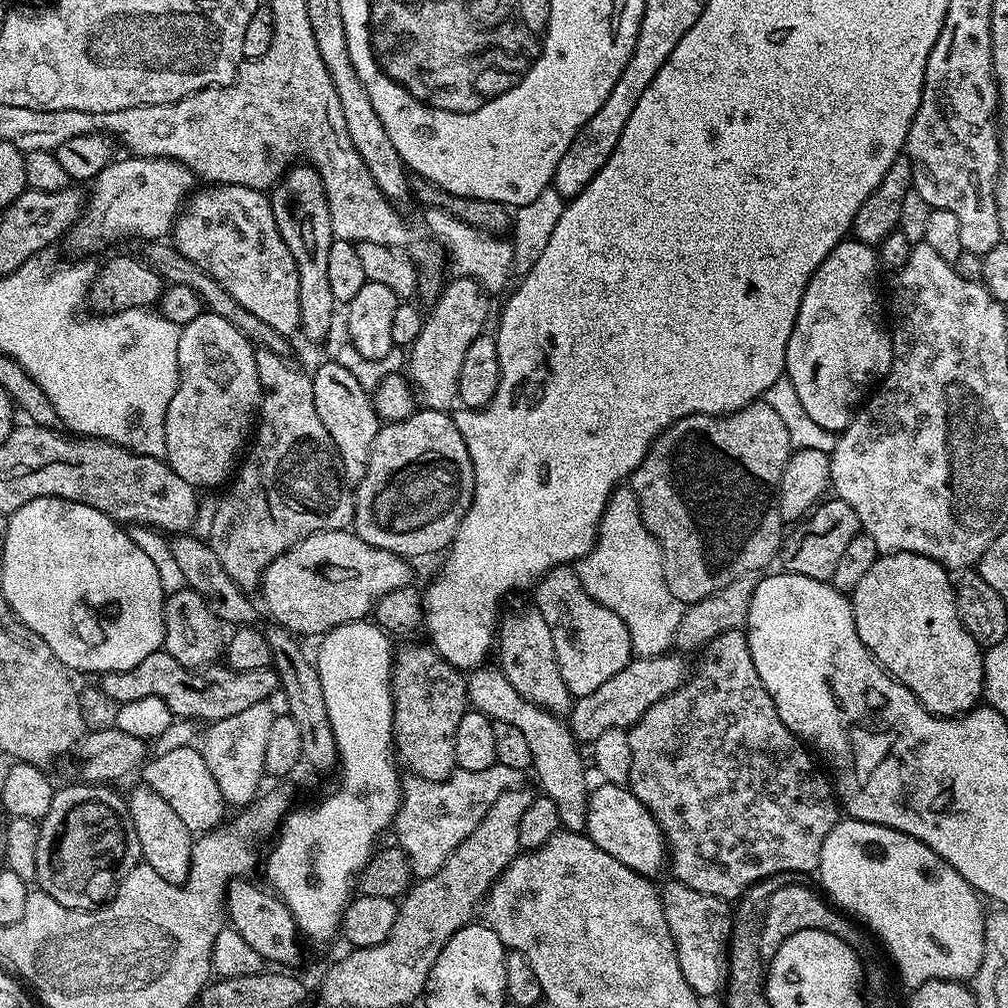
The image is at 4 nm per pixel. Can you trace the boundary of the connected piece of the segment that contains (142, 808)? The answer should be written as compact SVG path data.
M139 786L132 793L127 793L128 817L132 819L134 830L138 834L138 846L143 863L150 865L166 882L184 884L192 865L192 841L194 833L188 829L186 822L154 789Z

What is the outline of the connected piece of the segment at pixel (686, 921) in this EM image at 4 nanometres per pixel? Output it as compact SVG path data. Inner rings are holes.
M671 882L662 888L666 926L670 926L670 934L674 938L674 946L678 950L678 966L682 966L682 978L701 998L716 996L725 991L728 983L728 940L732 936L732 917L729 905L717 896L702 894L698 890L690 890L690 886L679 882Z

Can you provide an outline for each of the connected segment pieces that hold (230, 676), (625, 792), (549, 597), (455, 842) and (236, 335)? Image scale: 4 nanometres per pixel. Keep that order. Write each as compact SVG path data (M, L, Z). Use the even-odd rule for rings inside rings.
M163 650L150 654L150 658L142 658L142 662L138 662L138 666L130 666L130 670L105 672L102 680L104 692L114 698L117 706L134 702L137 698L153 696L162 698L162 702L170 706L173 717L180 719L181 716L184 720L203 722L215 722L234 714L242 714L242 710L263 700L268 701L270 694L274 694L274 690L280 687L279 675L272 666L241 672L233 672L227 666L193 670L182 666L178 658L170 658L170 654Z
M600 782L588 793L588 813L586 814L586 835L596 843L602 850L606 850L606 854L610 854L614 858L618 858L618 862L622 862L622 866L630 866L630 870L634 870L639 876L656 878L660 871L666 868L666 845L664 835L658 826L658 822L650 814L650 810L646 807L632 789L623 784L610 784Z
M575 567L551 568L536 581L535 592L534 607L542 614L542 618L546 618L546 626L550 626L558 670L562 670L562 682L566 682L572 697L594 694L602 682L614 678L618 670L634 659L630 632L626 630L622 618L586 594L582 582L576 576Z
M498 763L490 766L490 770L469 772L457 770L446 780L427 780L413 774L405 775L400 789L400 809L394 817L394 833L396 832L395 843L407 854L408 861L412 863L413 877L433 876L450 858L452 851L476 829L478 822L482 822L486 810L490 810L490 806L498 802L500 795L510 791L511 788L521 787L520 779L522 779L521 772L510 770L510 766L502 766Z
M211 310L181 327L180 381L166 410L166 459L174 474L186 478L197 490L227 485L237 471L262 395L256 353L257 349L226 317Z

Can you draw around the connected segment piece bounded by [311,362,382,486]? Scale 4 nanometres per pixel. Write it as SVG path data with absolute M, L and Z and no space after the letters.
M335 362L318 365L316 372L311 373L311 377L314 410L318 410L318 418L322 426L326 426L326 434L330 434L338 450L340 469L344 471L344 479L349 485L358 485L366 474L372 443L382 427L381 416L373 408L373 397L362 387L357 378L354 378L353 374Z

